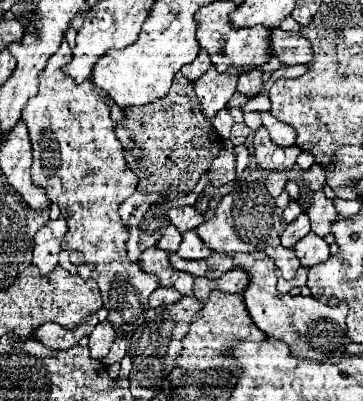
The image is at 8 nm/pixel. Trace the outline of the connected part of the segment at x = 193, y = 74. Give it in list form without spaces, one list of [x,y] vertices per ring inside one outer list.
[[[201,51],[193,63],[189,63],[189,65],[185,65],[185,67],[181,69],[181,73],[183,73],[189,81],[197,81],[209,67],[211,67],[211,59],[207,57],[205,51]]]

